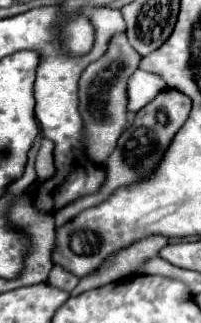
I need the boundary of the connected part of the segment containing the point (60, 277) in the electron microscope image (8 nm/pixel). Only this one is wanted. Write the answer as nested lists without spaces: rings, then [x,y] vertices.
[[[59,264],[53,266],[53,270],[51,270],[51,274],[49,274],[49,280],[51,280],[51,286],[61,288],[61,290],[65,290],[65,292],[71,292],[71,290],[77,286],[77,282],[79,282],[79,278],[77,278],[75,274],[63,270]]]

